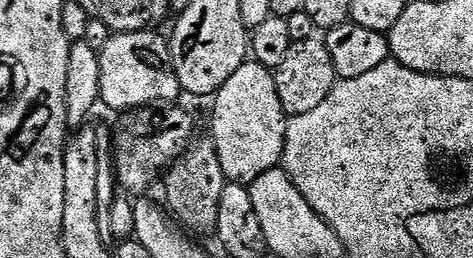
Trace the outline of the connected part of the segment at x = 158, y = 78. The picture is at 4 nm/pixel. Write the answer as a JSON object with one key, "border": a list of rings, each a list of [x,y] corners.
{"border":[[[154,29],[128,34],[112,33],[109,44],[99,51],[101,64],[102,105],[111,110],[132,110],[150,107],[150,102],[171,102],[181,94],[175,69],[171,66],[171,47],[168,39]]]}

